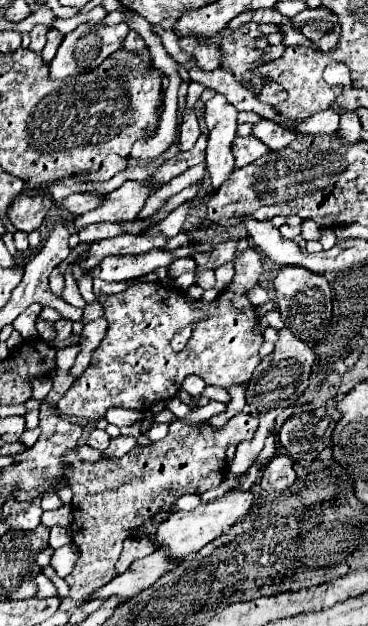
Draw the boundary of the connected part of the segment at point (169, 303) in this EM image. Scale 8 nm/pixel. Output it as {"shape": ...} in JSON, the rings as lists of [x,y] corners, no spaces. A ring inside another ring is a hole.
{"shape":[[[253,248],[243,250],[233,262],[235,276],[227,292],[221,292],[213,302],[205,302],[203,298],[191,302],[181,288],[141,280],[127,280],[123,292],[107,296],[103,316],[109,328],[95,348],[89,368],[59,400],[61,414],[101,420],[109,408],[135,408],[145,412],[155,402],[173,398],[189,374],[199,374],[205,384],[221,388],[247,382],[261,362],[259,348],[263,344],[263,336],[255,334],[259,322],[257,308],[247,294],[259,284],[263,262]],[[189,324],[193,324],[189,342],[181,352],[175,352],[169,342],[179,328]]]}

